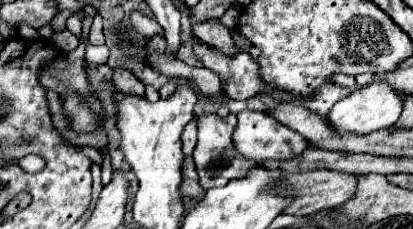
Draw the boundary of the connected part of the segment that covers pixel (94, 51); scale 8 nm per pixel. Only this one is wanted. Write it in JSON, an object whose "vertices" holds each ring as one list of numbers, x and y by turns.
{"vertices":[[86,43,85,60,88,64,99,66,106,64,110,55,110,51,106,45,94,46]]}

